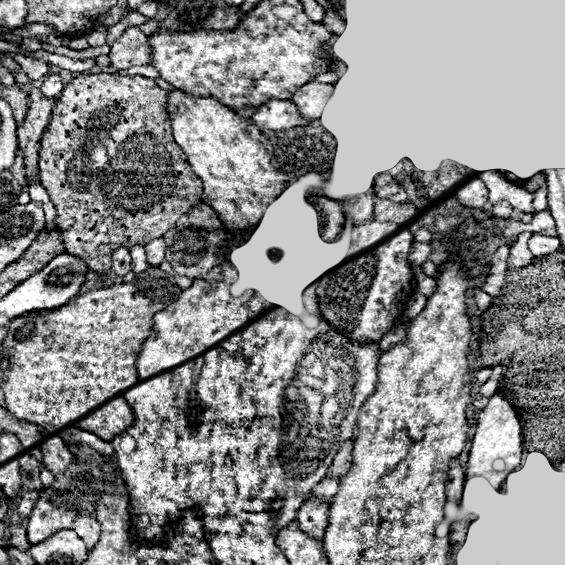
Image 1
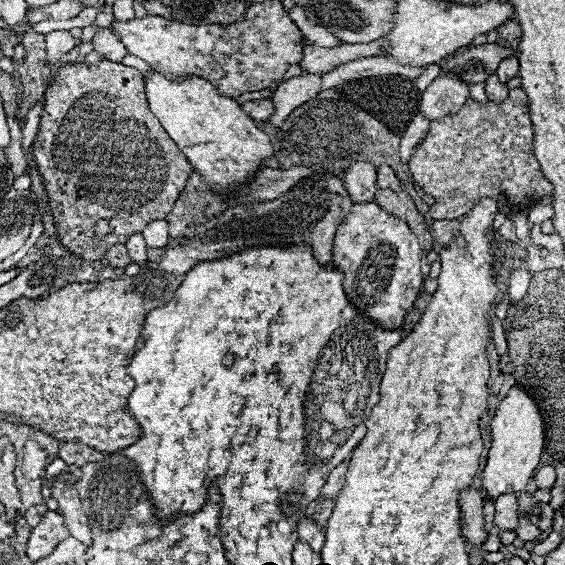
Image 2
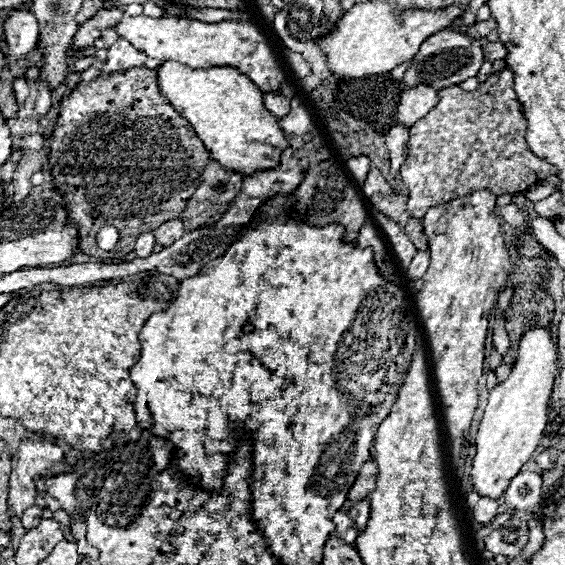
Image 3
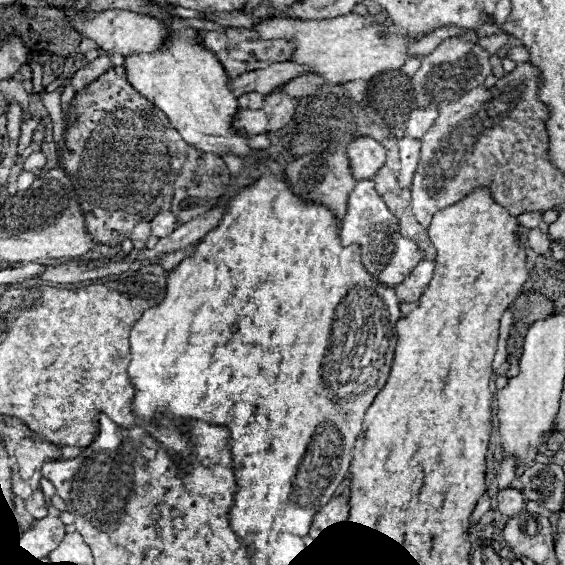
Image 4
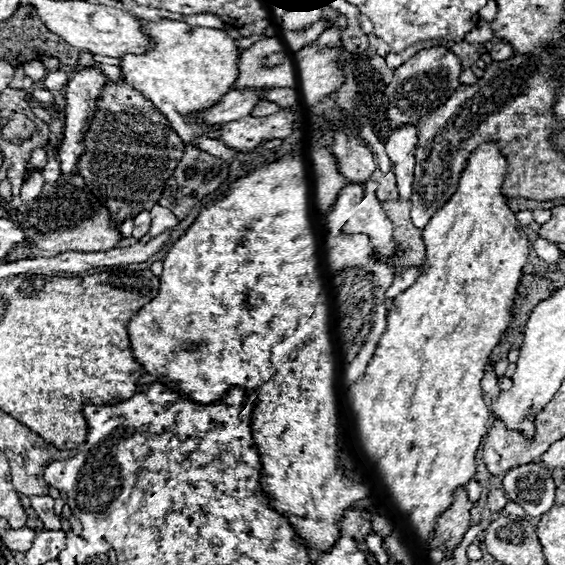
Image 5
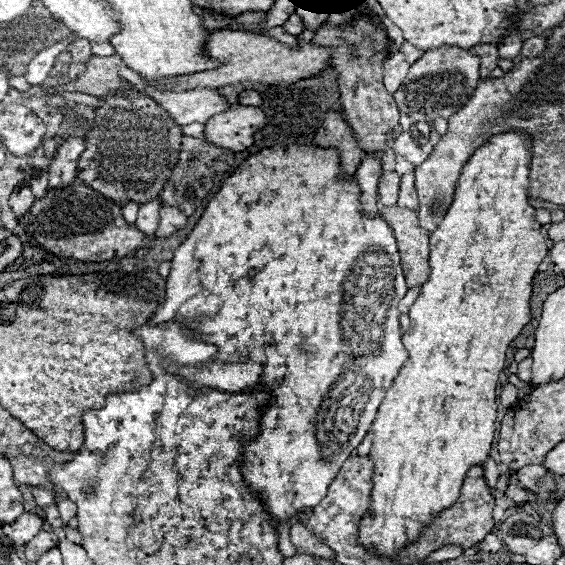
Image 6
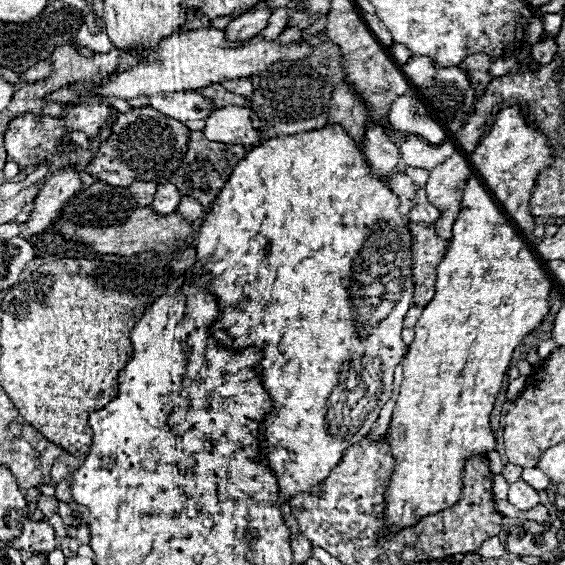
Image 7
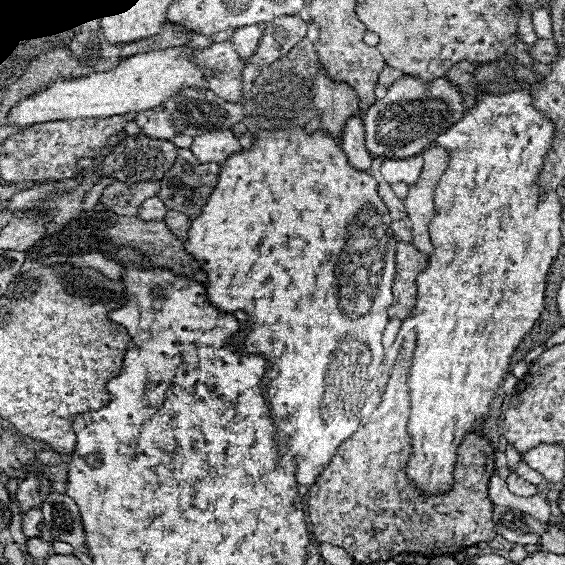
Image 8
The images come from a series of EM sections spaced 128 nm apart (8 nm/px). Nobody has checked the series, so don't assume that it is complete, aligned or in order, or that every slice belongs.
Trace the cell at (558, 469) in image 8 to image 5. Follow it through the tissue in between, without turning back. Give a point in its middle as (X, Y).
(564, 454)

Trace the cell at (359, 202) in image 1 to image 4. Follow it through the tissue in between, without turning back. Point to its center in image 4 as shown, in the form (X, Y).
(367, 155)

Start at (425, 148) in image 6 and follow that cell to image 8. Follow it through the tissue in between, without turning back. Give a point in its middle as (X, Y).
(397, 172)

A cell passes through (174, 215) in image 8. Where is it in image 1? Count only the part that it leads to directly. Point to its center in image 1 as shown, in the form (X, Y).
(156, 250)

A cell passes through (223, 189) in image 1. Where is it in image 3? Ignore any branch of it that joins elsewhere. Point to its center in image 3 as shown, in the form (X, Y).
(229, 113)

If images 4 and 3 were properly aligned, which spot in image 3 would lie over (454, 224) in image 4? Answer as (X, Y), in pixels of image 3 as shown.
(444, 216)

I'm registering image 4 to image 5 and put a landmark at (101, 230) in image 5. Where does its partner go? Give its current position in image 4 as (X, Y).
(97, 233)

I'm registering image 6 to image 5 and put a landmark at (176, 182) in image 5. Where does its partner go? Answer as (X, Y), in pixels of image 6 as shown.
(182, 179)

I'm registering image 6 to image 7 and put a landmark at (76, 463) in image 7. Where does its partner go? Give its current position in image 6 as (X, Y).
(70, 458)

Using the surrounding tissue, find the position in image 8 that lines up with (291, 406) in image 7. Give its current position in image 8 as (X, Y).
(285, 415)

